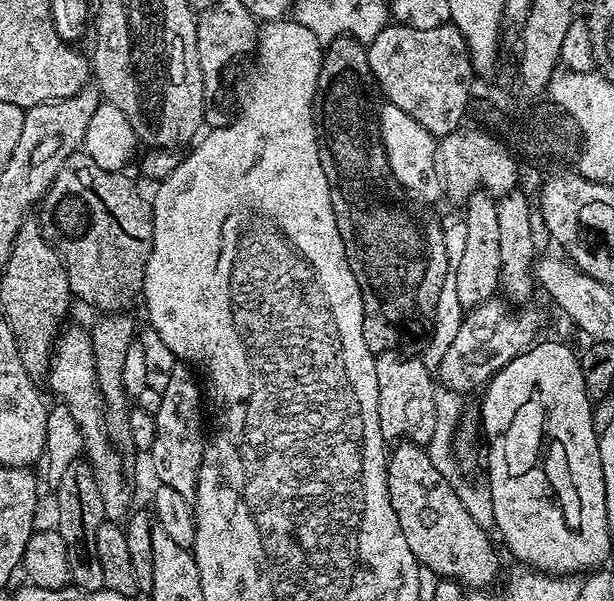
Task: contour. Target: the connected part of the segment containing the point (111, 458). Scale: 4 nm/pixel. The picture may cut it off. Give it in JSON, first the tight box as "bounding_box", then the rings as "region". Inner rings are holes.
{"bounding_box":[48,327,131,522],"region":[[[67,327],[58,337],[54,359],[50,361],[48,385],[50,384],[51,390],[58,395],[61,403],[65,404],[66,409],[74,415],[76,422],[82,427],[86,456],[97,475],[100,496],[104,498],[106,519],[122,522],[127,519],[128,509],[131,507],[130,498],[126,494],[126,476],[122,473],[122,460],[118,457],[119,449],[111,443],[105,428],[102,394],[97,386],[96,358],[90,334],[85,327],[69,328]]]}

